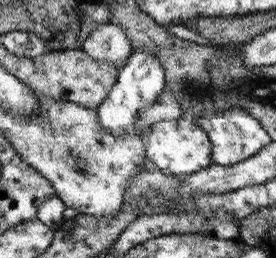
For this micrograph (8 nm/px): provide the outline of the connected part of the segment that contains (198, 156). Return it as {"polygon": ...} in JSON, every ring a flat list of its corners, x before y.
{"polygon":[[165,119,152,124,147,131,147,160,167,174,185,177,212,165,212,141,195,120]]}

